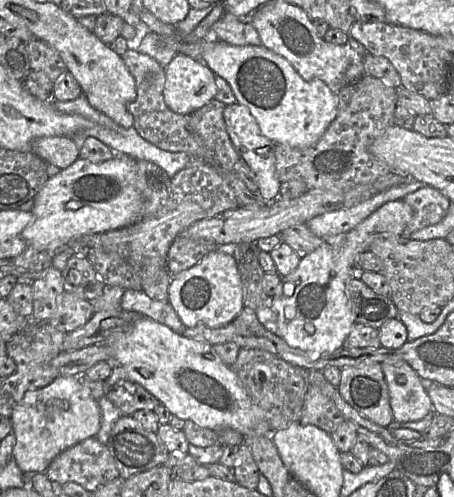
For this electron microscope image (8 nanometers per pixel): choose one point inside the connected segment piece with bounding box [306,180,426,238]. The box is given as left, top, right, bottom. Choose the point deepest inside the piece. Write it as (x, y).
(339, 221)

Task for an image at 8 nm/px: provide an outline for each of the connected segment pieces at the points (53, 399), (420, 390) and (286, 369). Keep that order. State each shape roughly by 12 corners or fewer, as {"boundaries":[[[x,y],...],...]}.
{"boundaries":[[[79,376],[28,390],[10,416],[25,475],[97,435]],[[402,359],[381,365],[394,422],[434,411],[424,381]],[[240,348],[231,369],[272,431],[299,422],[309,369]]]}

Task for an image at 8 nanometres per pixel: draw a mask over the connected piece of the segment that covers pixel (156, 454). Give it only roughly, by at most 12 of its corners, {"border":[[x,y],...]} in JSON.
{"border":[[121,415],[107,448],[119,472],[132,476],[164,465],[157,434]]}

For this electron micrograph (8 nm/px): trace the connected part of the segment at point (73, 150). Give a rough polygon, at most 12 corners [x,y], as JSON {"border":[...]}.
{"border":[[66,136],[38,138],[32,153],[60,169],[79,158]]}

